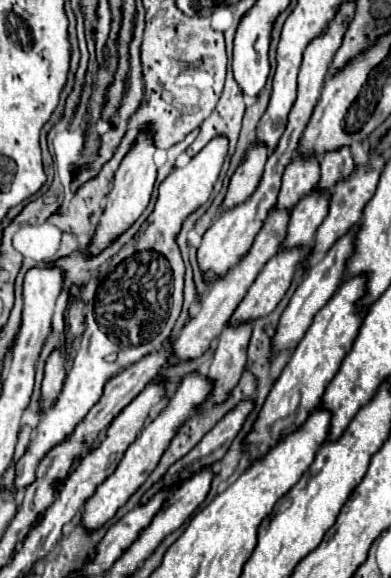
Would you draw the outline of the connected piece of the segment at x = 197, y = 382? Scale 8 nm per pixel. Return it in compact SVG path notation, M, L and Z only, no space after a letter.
M192 373L188 377L184 377L184 381L180 383L178 391L168 399L168 405L158 413L158 417L154 417L152 421L148 421L148 425L142 429L140 437L136 437L136 441L128 447L124 459L118 463L116 471L96 489L96 493L84 503L82 509L82 523L86 529L98 529L102 527L116 511L118 507L122 507L128 497L148 479L148 475L154 471L154 467L160 461L160 455L164 453L164 449L168 447L170 439L174 437L176 429L190 417L192 411L196 411L196 407L200 407L206 399L206 395L210 393L210 383L206 377Z

